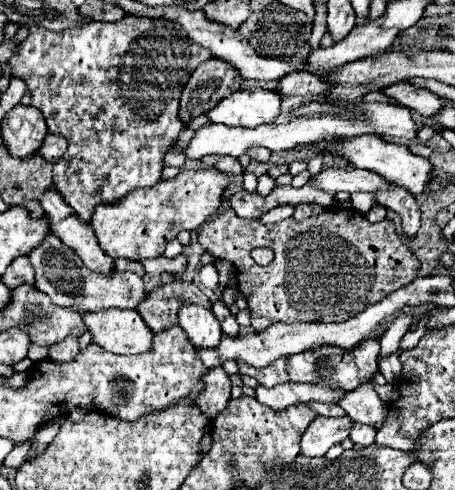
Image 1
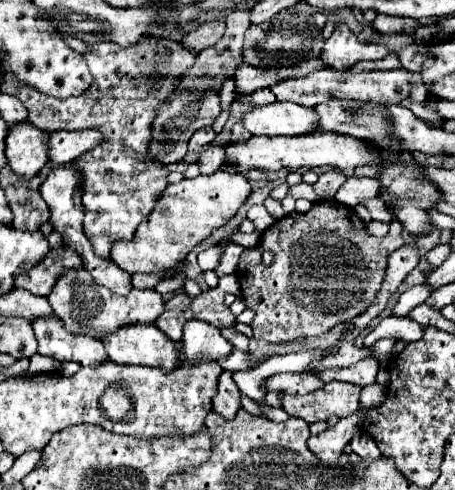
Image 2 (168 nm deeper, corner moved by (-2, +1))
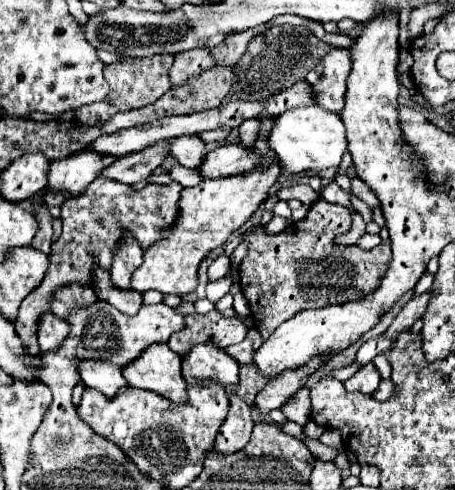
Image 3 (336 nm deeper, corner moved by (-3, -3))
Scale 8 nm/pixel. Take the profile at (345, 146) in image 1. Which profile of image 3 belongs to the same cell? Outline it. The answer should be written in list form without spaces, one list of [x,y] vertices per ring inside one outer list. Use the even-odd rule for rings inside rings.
[[[223,144],[205,154],[203,162],[197,166],[201,178],[225,178],[233,174],[241,174],[259,166],[259,156],[251,154],[241,144]]]

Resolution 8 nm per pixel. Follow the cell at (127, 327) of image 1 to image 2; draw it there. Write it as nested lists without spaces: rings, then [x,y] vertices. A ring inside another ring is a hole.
[[[122,326],[122,330],[114,330],[114,334],[102,336],[104,348],[110,360],[118,364],[142,364],[142,366],[158,366],[170,372],[176,364],[176,348],[170,338],[166,338],[156,326]]]

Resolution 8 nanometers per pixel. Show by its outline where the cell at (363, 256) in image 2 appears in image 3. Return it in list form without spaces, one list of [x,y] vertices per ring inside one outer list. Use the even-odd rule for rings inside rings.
[[[317,198],[311,204],[309,214],[303,220],[287,226],[281,234],[271,236],[265,232],[263,226],[253,228],[253,232],[247,236],[247,254],[239,266],[239,276],[241,276],[239,284],[241,284],[245,298],[253,306],[253,320],[263,340],[267,340],[287,318],[299,314],[299,310],[323,308],[331,304],[345,304],[377,288],[391,260],[391,242],[389,240],[381,242],[373,250],[361,250],[357,246],[345,246],[345,248],[335,246],[333,238],[337,234],[347,232],[349,228],[351,228],[351,212],[339,204],[329,204],[323,198]]]

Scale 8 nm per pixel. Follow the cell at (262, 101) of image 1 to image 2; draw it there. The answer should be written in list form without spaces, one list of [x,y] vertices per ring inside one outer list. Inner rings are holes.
[[[274,102],[270,106],[252,106],[244,112],[240,124],[254,136],[300,136],[316,132],[316,114],[294,102]]]

